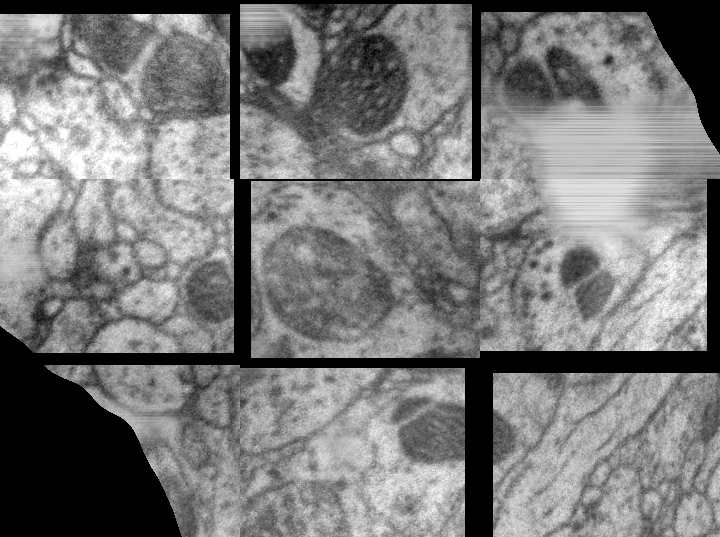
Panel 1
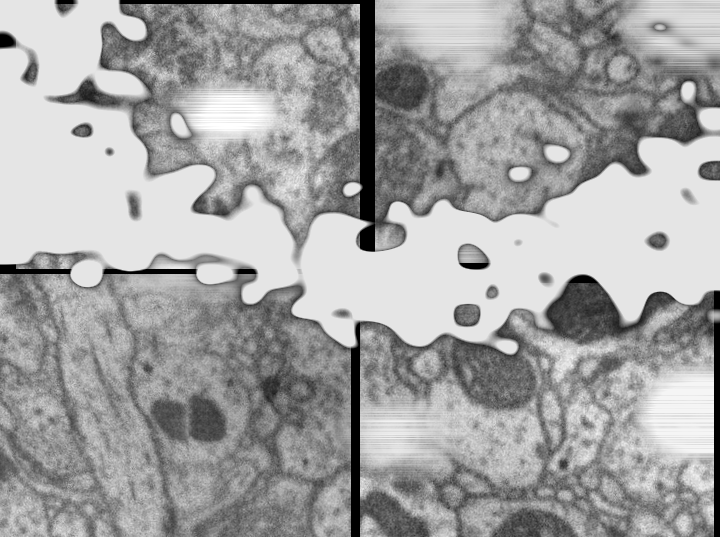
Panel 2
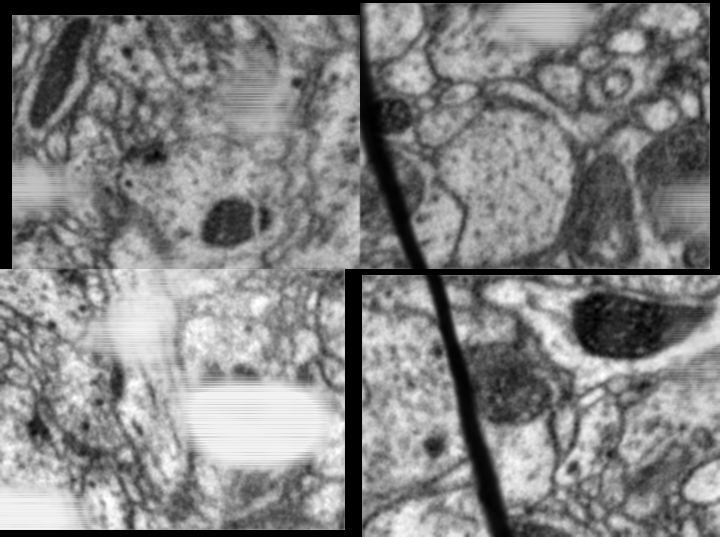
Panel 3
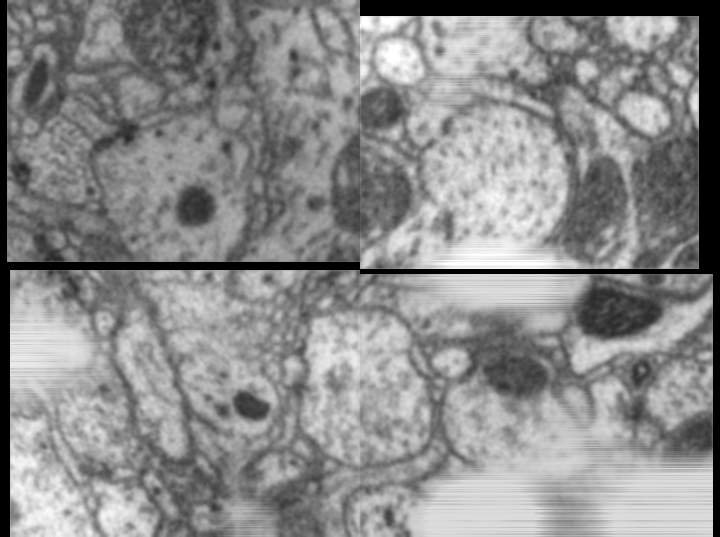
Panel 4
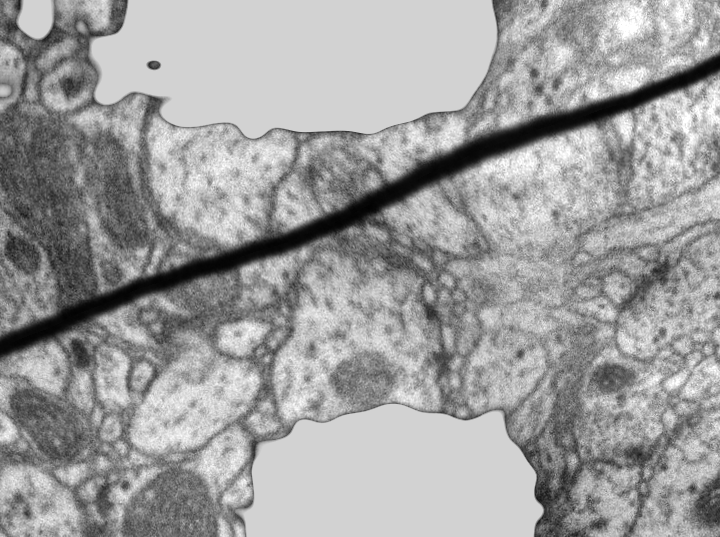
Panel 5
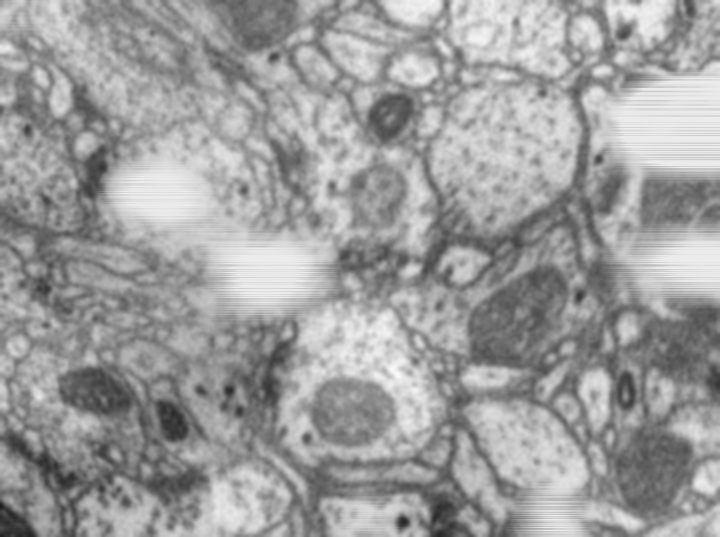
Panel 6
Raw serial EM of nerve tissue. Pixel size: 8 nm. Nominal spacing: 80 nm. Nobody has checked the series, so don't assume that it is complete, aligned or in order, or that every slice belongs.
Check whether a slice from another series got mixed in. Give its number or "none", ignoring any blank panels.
none

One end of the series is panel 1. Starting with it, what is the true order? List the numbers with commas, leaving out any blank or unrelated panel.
1, 2, 3, 4, 5, 6

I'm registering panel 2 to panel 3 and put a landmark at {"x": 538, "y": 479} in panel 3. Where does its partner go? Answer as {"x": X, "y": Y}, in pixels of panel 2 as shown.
{"x": 534, "y": 466}

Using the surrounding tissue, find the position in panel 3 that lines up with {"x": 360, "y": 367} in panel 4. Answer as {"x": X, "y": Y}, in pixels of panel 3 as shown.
{"x": 396, "y": 369}

